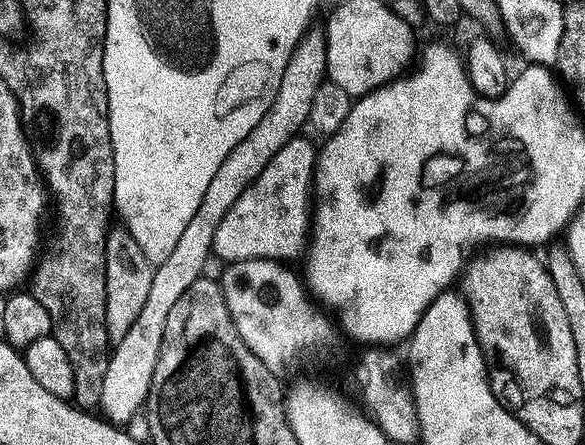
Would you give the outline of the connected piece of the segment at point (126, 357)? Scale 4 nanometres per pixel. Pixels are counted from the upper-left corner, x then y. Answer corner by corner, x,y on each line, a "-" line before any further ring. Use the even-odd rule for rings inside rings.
317,27
310,28
304,39
298,43
296,51
293,52
293,58
287,65
287,71
283,75
281,86
277,96
273,98
273,105
267,111
267,115
261,120
259,127
255,127
255,131
251,131
251,135
245,141
241,141
239,147
227,157
223,167
219,167
219,175
215,175
215,179
211,179
211,187
207,187
207,195
203,195
203,207
199,207
199,211
195,213
195,219
191,219
191,223
187,223
187,231
183,231
183,239
179,239
179,247
175,247
175,251
171,251
171,255
163,264
156,266
151,283
151,295
147,299
147,304
143,306
143,315
139,315
135,327
131,327
131,331
127,333
127,339
116,344
115,352
109,358
109,370
107,371
106,382
103,383
100,403
100,408
105,409
106,414
104,413
104,416
112,424
118,427
128,426
128,421
140,409
142,412
143,406
149,400
149,388
153,382
153,372
157,370
157,360
163,347
167,315
171,315
175,303
179,303
179,299
183,299
183,291
187,291
187,287
191,287
191,283
200,281
202,277
206,276
208,269
205,268
208,267
209,257
211,258
213,253
217,228
219,223
223,223
223,219
227,219
227,211
231,211
231,207
235,207
235,203
243,195
243,191
247,191
247,187
251,187
251,183
255,183
255,179
259,179
259,175
263,173
267,163
271,163
271,159
308,126
311,103
315,99
319,87
325,84
327,71
328,43
326,34
320,28
319,30

